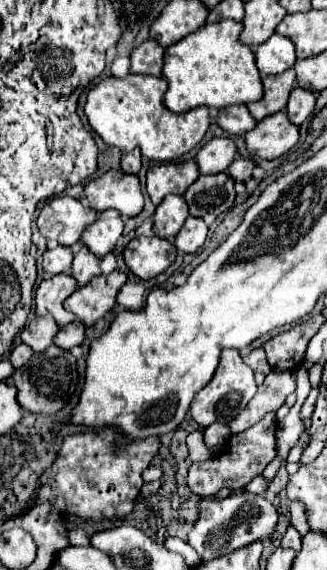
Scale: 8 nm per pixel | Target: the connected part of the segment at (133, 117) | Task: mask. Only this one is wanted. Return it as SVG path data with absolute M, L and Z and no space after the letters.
M128 74L126 78L104 78L88 92L84 112L88 116L92 130L98 132L108 146L116 146L122 152L132 152L136 146L140 146L142 156L156 162L168 162L188 154L192 148L200 144L200 140L210 128L210 116L208 108L204 106L198 110L190 110L186 114L174 114L166 110L166 90L168 82L162 76L152 78Z

